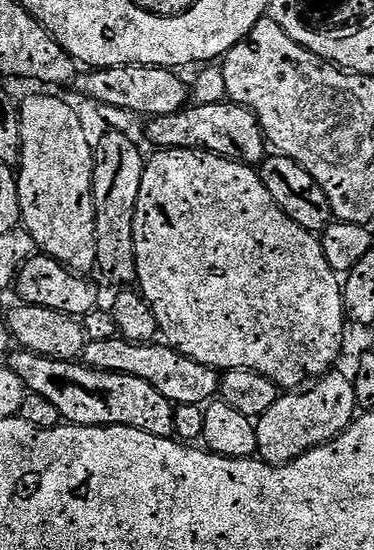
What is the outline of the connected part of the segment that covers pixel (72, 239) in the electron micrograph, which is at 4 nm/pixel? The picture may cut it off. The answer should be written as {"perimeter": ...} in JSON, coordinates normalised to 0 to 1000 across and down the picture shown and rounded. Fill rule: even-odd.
{"perimeter":[[[80,175],[70,184],[56,184],[48,196],[56,293],[45,300],[43,318],[48,324],[48,358],[53,360],[53,382],[59,384],[56,405],[72,422],[80,422],[99,449],[120,464],[136,465],[142,473],[158,473],[168,484],[184,487],[190,495],[211,498],[249,496],[257,487],[257,375],[251,373],[251,280],[246,255],[230,249],[230,233],[219,227],[219,218],[209,213],[209,204],[187,189],[174,189],[155,175]]]}

